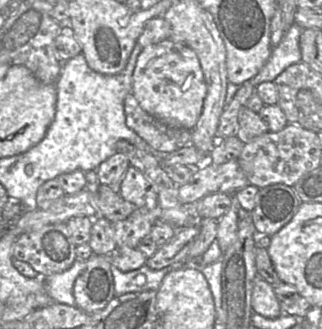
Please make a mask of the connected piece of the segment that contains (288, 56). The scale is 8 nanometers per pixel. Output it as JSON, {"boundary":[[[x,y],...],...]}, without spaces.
{"boundary":[[[293,22],[293,25],[284,32],[278,46],[272,49],[270,57],[261,70],[249,80],[252,85],[257,87],[264,81],[273,82],[287,67],[302,61],[299,45],[302,30]]]}

